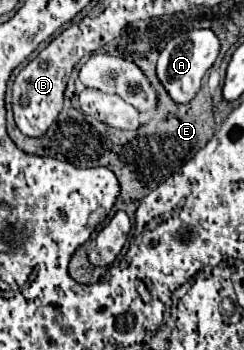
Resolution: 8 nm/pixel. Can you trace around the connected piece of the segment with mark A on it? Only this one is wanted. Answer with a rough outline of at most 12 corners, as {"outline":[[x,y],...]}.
{"outline":[[212,29],[174,37],[156,73],[172,101],[188,103],[220,53]]}

